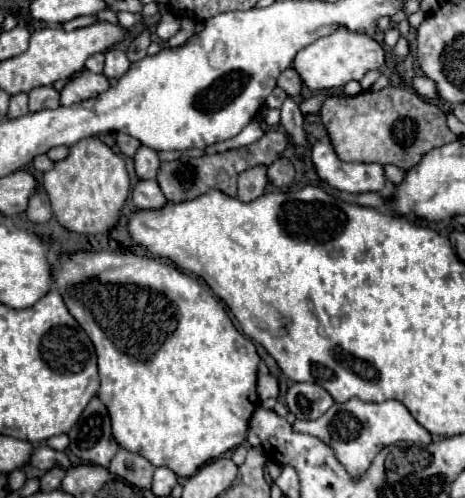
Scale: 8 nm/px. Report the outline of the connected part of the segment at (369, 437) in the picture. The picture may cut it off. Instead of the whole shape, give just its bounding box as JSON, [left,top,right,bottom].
[293,399,431,479]

